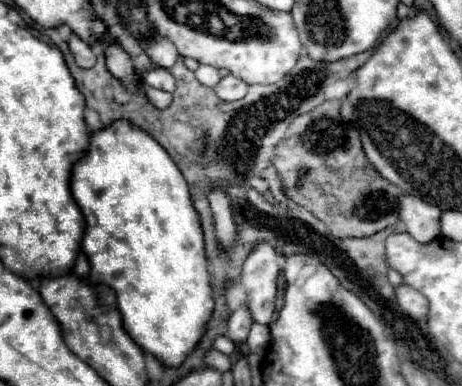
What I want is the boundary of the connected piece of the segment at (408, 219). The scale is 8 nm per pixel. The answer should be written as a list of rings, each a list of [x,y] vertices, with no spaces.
[[[402,194],[398,198],[398,212],[400,220],[404,222],[406,232],[426,244],[434,240],[440,234],[440,208],[424,202],[422,198],[416,198],[412,194]]]

